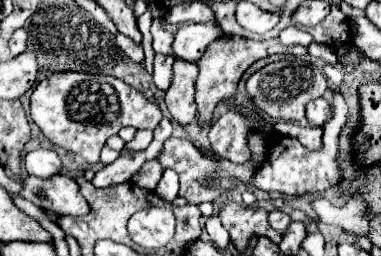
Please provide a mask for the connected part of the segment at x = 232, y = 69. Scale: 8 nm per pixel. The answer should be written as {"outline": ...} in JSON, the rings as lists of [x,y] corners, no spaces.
{"outline":[[[220,37],[220,41],[214,41],[208,47],[208,53],[200,61],[196,61],[200,73],[198,73],[198,83],[196,83],[196,103],[198,103],[198,125],[206,127],[212,123],[214,115],[214,105],[218,101],[226,101],[236,93],[236,85],[242,77],[242,73],[258,59],[264,59],[274,53],[290,53],[298,55],[298,51],[306,51],[302,45],[282,45],[278,37],[266,39],[266,41],[250,41],[244,37]]]}

